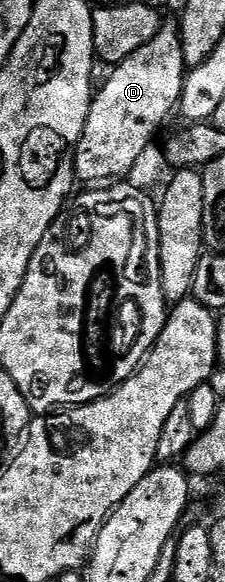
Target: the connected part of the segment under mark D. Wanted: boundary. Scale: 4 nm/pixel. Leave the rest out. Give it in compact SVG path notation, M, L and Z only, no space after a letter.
M160 26L159 31L137 53L129 53L125 61L114 64L111 76L103 88L94 92L89 117L85 121L85 129L79 138L79 144L75 146L75 162L73 175L76 180L84 179L84 184L99 185L104 181L119 181L127 177L137 161L137 157L152 146L155 133L159 126L167 119L170 111L174 112L179 106L179 98L183 92L183 76L185 64L181 53L181 41L178 30L174 26Z

